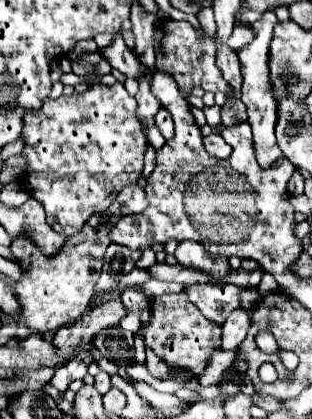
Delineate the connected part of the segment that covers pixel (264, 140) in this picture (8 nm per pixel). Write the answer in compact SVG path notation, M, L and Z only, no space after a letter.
M260 18L254 24L248 24L256 38L244 46L238 52L238 58L242 62L242 76L244 76L244 84L242 84L242 102L248 108L248 124L252 128L252 140L254 140L254 152L256 152L256 160L260 164L260 168L270 168L270 164L278 158L282 158L282 150L276 142L274 136L274 126L278 120L276 114L276 102L272 98L272 86L270 86L270 70L268 70L268 48L270 48L270 40L272 40L272 28L276 26L276 18Z

